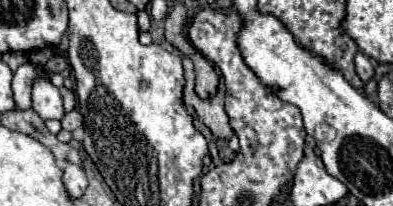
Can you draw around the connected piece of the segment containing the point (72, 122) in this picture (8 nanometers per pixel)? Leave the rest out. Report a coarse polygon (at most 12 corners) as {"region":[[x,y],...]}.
{"region":[[77,109],[65,113],[61,119],[63,129],[75,131],[83,125],[83,117]]}

